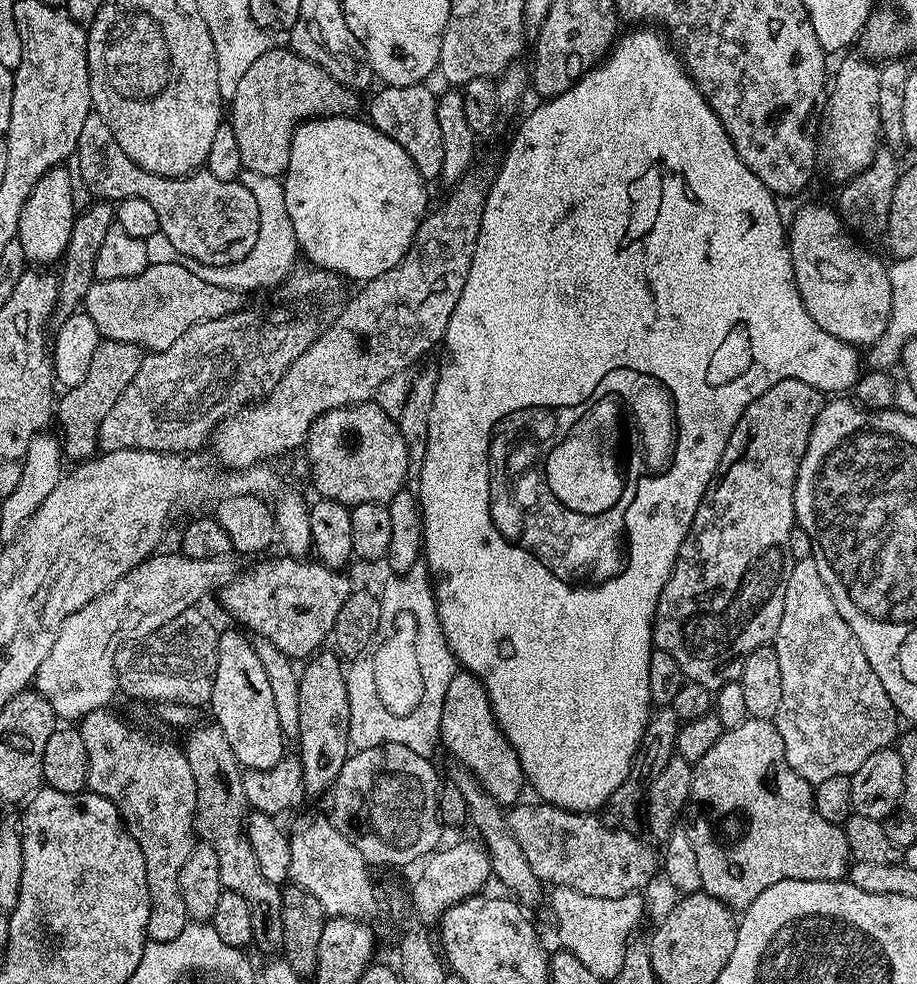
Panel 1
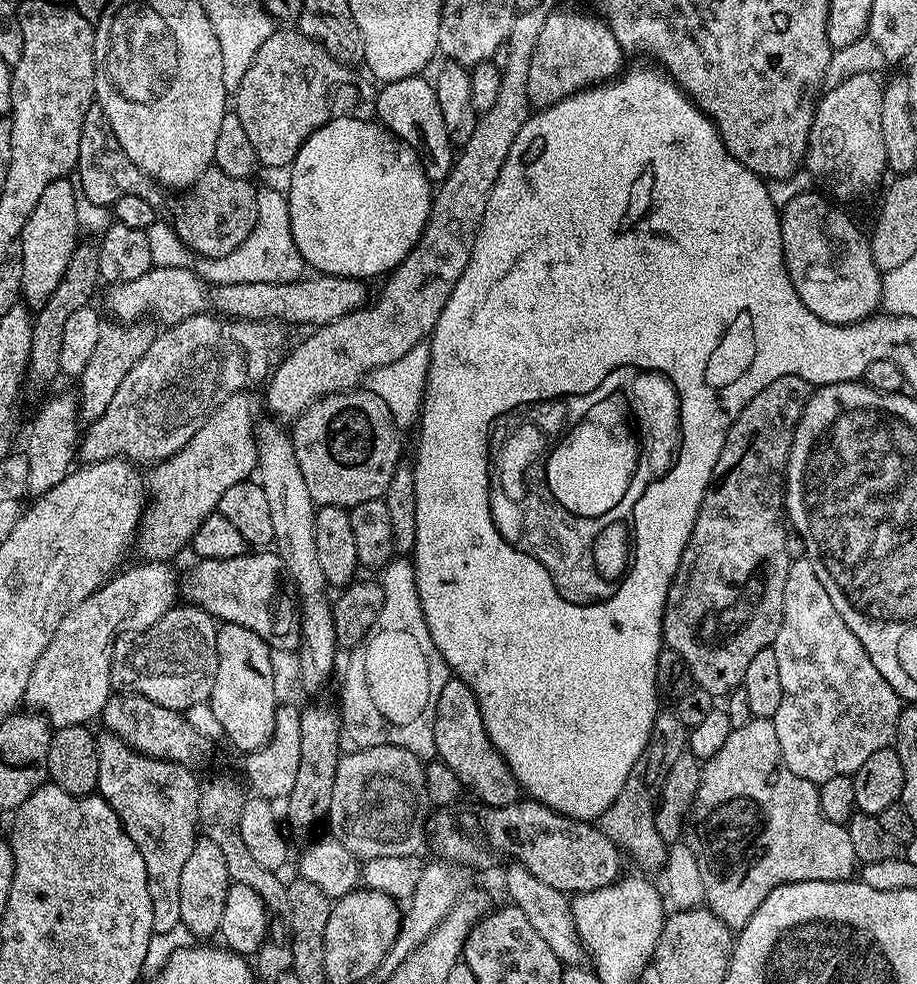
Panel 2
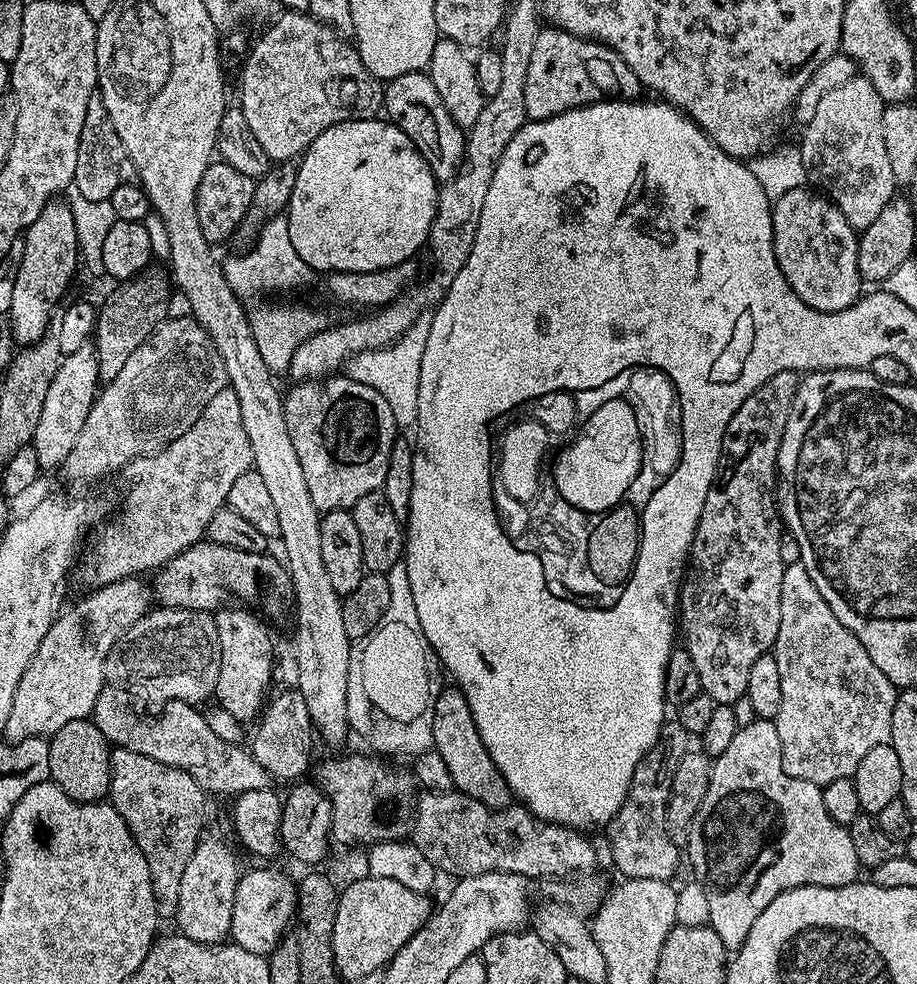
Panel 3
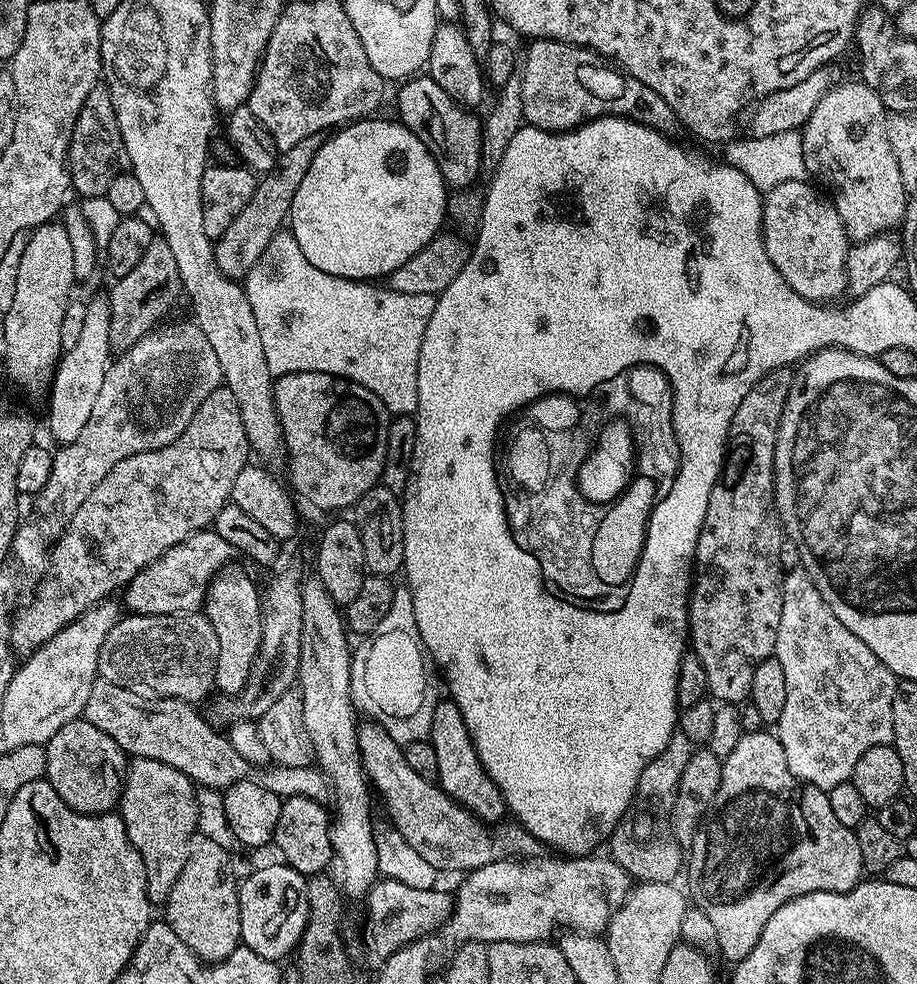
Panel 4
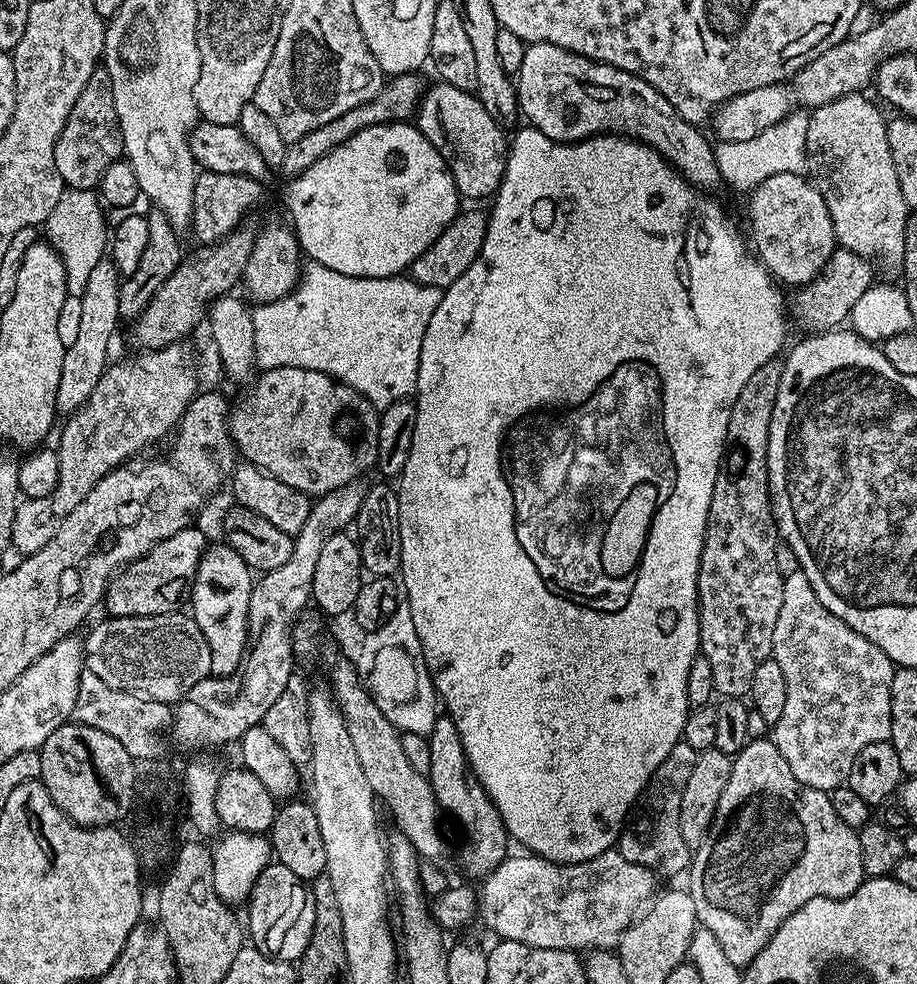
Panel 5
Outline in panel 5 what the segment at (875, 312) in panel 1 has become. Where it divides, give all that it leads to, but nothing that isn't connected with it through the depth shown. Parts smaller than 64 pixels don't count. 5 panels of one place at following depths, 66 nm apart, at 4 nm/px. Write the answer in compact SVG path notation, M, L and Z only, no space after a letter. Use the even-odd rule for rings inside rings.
M774 174L751 189L749 196L752 197L748 200L748 220L752 223L752 240L756 243L754 252L760 263L784 286L803 286L815 280L838 247L830 210L816 185L801 174Z

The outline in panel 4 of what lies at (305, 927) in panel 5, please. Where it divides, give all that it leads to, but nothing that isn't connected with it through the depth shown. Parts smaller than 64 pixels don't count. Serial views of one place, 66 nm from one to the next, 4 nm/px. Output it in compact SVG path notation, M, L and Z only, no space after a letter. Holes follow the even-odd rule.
M275 862L256 869L239 883L240 938L243 947L267 960L280 962L299 945L309 916L307 877L288 864Z

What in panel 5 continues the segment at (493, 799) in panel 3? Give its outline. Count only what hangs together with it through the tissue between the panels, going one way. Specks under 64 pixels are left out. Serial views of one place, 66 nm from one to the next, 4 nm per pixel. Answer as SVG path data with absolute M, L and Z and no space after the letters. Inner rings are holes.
M437 715L431 735L427 739L431 763L426 777L433 788L434 798L445 813L448 811L460 823L460 828L468 839L460 848L460 868L468 876L477 876L477 878L489 876L509 855L510 837L506 826L494 802L488 797L486 790L468 765L466 750L458 734L458 726L454 726L451 716Z

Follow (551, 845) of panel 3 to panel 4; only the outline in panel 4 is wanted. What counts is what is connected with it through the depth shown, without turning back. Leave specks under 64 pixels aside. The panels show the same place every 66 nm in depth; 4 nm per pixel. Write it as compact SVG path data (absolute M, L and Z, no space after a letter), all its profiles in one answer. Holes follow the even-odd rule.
M377 723L359 725L357 744L364 774L382 796L393 829L425 859L431 871L467 874L475 868L490 866L490 862L541 855L540 841L521 824L501 822L489 827L484 821L477 820L472 812L466 811L457 800L451 800L435 781L416 774L407 762L405 749Z

